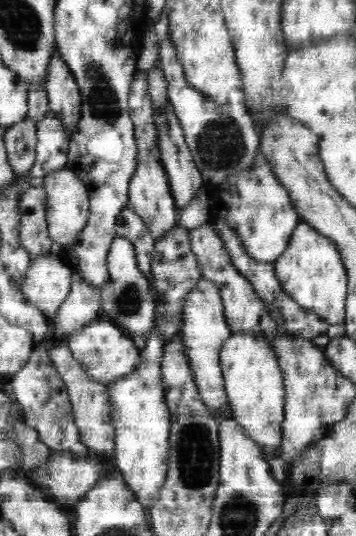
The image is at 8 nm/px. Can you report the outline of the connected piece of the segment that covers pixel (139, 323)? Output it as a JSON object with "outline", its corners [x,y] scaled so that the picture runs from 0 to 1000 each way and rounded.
{"outline":[[[326,438],[303,474],[303,521],[284,535],[287,573],[303,597],[346,610],[365,625],[419,621],[438,606],[438,563],[427,552],[421,526],[390,504],[379,461],[362,444]]]}

